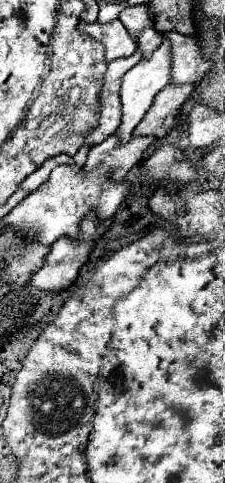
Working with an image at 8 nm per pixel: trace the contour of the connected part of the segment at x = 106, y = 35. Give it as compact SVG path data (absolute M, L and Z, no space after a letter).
M114 19L106 25L102 23L80 23L78 25L80 31L88 33L92 39L104 43L104 49L106 49L106 63L110 63L112 59L118 59L118 57L128 57L136 51L136 45L132 43L134 39L128 35L126 27Z

